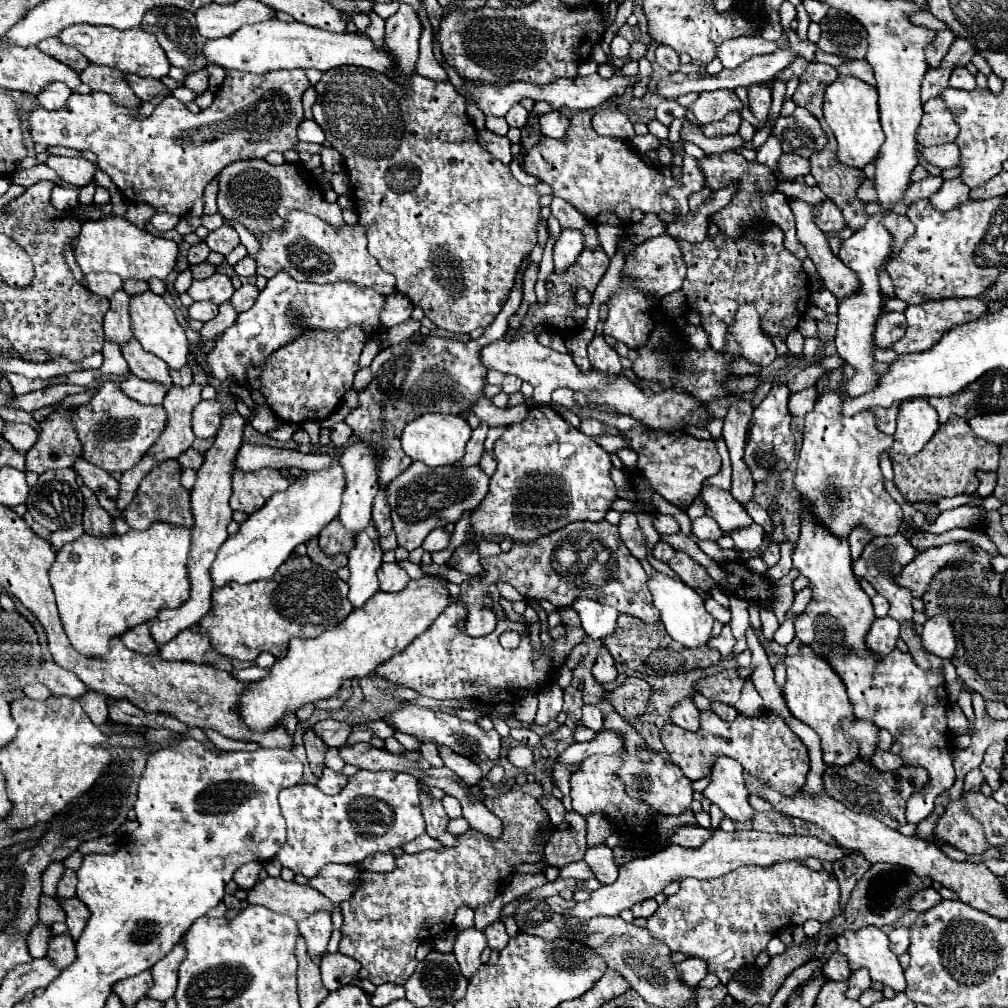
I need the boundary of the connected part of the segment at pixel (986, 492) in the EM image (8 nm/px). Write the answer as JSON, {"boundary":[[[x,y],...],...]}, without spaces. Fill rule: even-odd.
{"boundary":[[[991,472],[991,474],[979,474],[979,488],[977,488],[977,494],[981,496],[981,498],[987,498],[987,496],[991,496],[991,492],[993,492],[993,488],[995,488],[995,482],[997,482],[997,474],[995,472]]]}

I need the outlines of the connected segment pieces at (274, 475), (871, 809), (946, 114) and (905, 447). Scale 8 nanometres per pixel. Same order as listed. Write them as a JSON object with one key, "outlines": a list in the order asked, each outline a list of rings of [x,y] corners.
{"outlines":[[[[261,468],[255,472],[235,470],[233,472],[233,496],[231,508],[245,514],[259,510],[275,492],[287,490],[289,482],[277,468]]],[[[855,758],[847,766],[827,766],[823,772],[823,786],[831,798],[837,798],[849,810],[879,818],[889,828],[899,828],[905,824],[907,800],[911,798],[911,794],[923,790],[927,782],[929,782],[929,774],[921,766],[901,766],[901,770],[879,772],[873,764],[861,758]]],[[[931,98],[923,104],[923,120],[917,130],[917,141],[922,146],[953,142],[959,128],[953,120],[953,114],[945,106],[943,98]]],[[[927,398],[905,400],[899,408],[897,416],[897,432],[895,444],[889,450],[889,456],[905,454],[913,456],[923,450],[923,446],[931,440],[931,436],[939,430],[939,420],[935,408],[929,406]]]]}

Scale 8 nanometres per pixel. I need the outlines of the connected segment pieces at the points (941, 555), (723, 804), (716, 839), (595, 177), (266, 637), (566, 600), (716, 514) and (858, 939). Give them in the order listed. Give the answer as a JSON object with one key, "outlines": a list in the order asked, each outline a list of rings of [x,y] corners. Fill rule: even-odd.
{"outlines":[[[[951,542],[937,548],[929,548],[917,554],[911,560],[911,564],[907,564],[903,572],[895,578],[895,582],[909,588],[915,598],[923,598],[923,594],[927,592],[927,586],[931,584],[933,576],[939,570],[943,570],[949,562],[971,560],[975,554],[977,550],[971,542]]],[[[715,758],[711,784],[703,790],[703,796],[717,804],[731,820],[745,822],[755,814],[747,802],[749,792],[743,780],[743,766],[735,762],[735,758]]],[[[715,830],[713,836],[701,846],[701,848],[683,848],[683,846],[665,846],[663,850],[649,854],[647,858],[655,860],[633,860],[619,867],[619,874],[611,886],[601,886],[599,890],[591,892],[591,898],[585,902],[577,902],[573,908],[567,908],[561,916],[563,918],[577,918],[577,920],[589,920],[595,916],[619,916],[621,910],[631,908],[637,902],[643,902],[647,898],[653,898],[659,894],[669,882],[681,882],[683,878],[693,877],[699,880],[711,880],[719,878],[731,870],[737,870],[741,866],[773,866],[781,860],[805,860],[809,856],[837,862],[851,854],[851,850],[825,844],[823,840],[815,836],[785,836],[785,834],[767,834],[757,830],[737,830],[737,832],[723,832]]],[[[575,112],[563,140],[541,138],[541,142],[525,154],[523,166],[527,174],[547,182],[553,188],[553,196],[573,204],[591,224],[597,226],[609,224],[625,230],[631,226],[633,210],[641,210],[643,214],[675,214],[679,208],[677,200],[667,192],[669,188],[679,188],[679,180],[665,176],[659,166],[651,168],[631,142],[599,136],[591,126],[591,112]]],[[[293,554],[285,564],[277,570],[277,574],[271,580],[259,580],[245,586],[239,584],[227,584],[213,590],[211,610],[199,620],[199,628],[211,638],[213,650],[219,654],[225,654],[235,660],[253,662],[261,652],[271,652],[275,658],[281,658],[287,652],[287,644],[293,636],[299,638],[315,638],[321,632],[337,626],[343,622],[353,606],[347,600],[347,582],[343,582],[335,572],[327,572],[321,566],[313,564],[307,556]]],[[[607,520],[599,522],[573,522],[555,534],[537,538],[535,542],[515,542],[509,552],[499,556],[481,558],[483,574],[459,584],[459,602],[467,606],[467,634],[485,636],[497,626],[493,610],[483,606],[483,598],[489,594],[489,586],[497,582],[507,582],[517,588],[521,596],[545,598],[557,608],[569,608],[575,598],[593,598],[619,612],[641,618],[647,624],[659,622],[659,610],[651,602],[647,590],[647,574],[637,558],[631,556],[627,546],[619,538],[619,528]],[[595,548],[603,548],[603,556],[597,556]]],[[[707,486],[701,490],[701,496],[705,500],[707,514],[719,524],[723,534],[731,534],[737,528],[747,528],[753,524],[753,518],[745,512],[739,502],[735,502],[731,492]]],[[[879,928],[847,930],[835,940],[839,944],[839,952],[849,958],[851,970],[867,968],[871,972],[871,980],[891,986],[895,992],[905,990],[905,970],[899,964],[899,956],[893,954],[885,932]]]]}

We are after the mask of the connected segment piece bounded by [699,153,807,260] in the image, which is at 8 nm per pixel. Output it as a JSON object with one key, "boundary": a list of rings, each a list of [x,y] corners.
{"boundary":[[[730,153],[721,156],[707,155],[705,158],[699,160],[701,170],[705,172],[705,184],[713,190],[719,190],[723,186],[727,186],[729,182],[739,182],[741,188],[737,192],[737,196],[717,214],[713,214],[713,222],[719,226],[719,230],[723,230],[729,238],[739,236],[741,228],[745,224],[749,224],[755,216],[757,218],[765,218],[767,222],[773,222],[775,226],[779,226],[785,232],[785,248],[789,252],[793,252],[799,260],[807,258],[805,248],[799,244],[799,240],[795,238],[795,220],[787,202],[787,196],[781,192],[773,192],[777,180],[771,176],[771,170],[767,166],[761,164],[751,164],[747,162],[741,154]]]}

